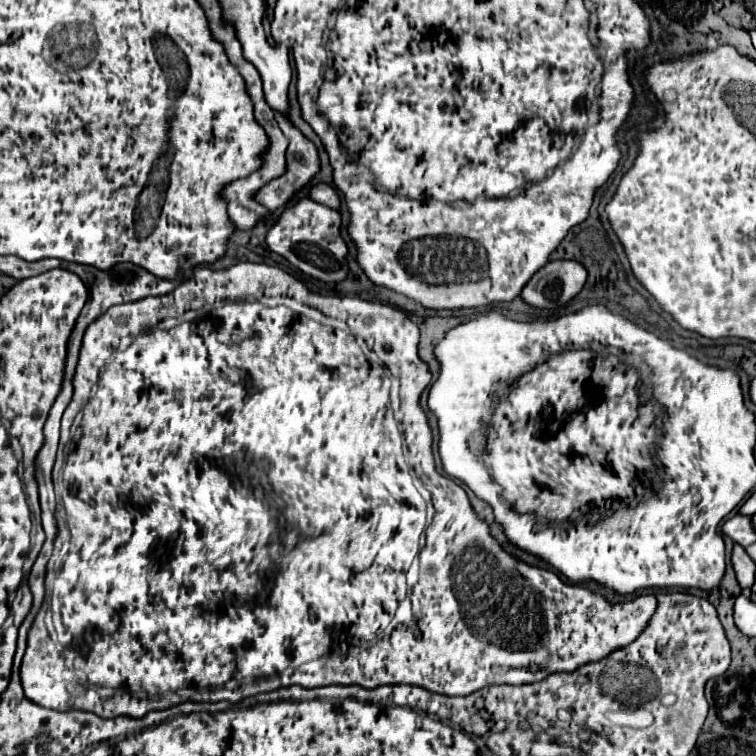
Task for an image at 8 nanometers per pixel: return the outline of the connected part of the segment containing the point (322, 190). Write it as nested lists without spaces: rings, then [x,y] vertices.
[[[317,185],[317,187],[313,187],[311,189],[311,197],[313,197],[313,201],[323,203],[323,205],[333,207],[333,209],[341,207],[341,199],[339,199],[337,191],[333,187],[329,187],[329,185]]]

